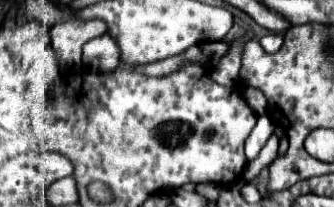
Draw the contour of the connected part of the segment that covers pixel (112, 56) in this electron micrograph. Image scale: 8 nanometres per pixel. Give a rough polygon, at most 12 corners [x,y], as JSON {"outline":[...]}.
{"outline":[[108,33],[84,45],[90,71],[112,71],[120,47]]}

